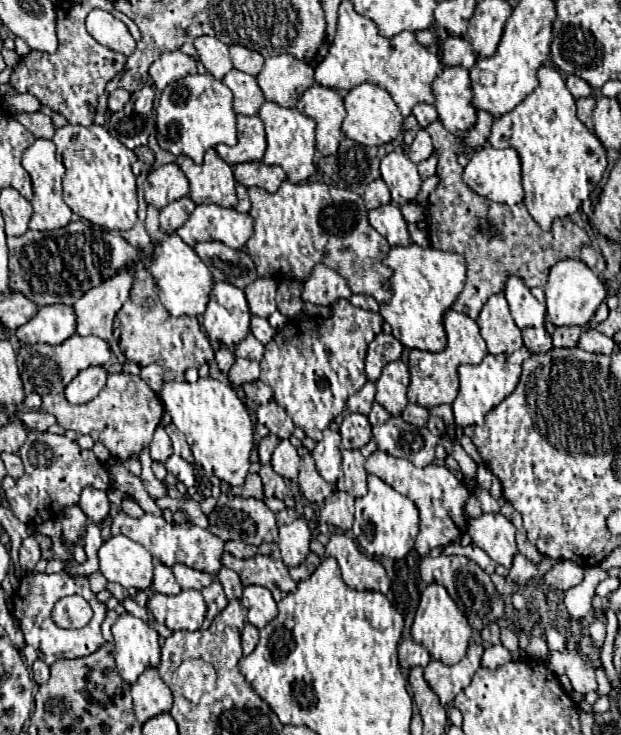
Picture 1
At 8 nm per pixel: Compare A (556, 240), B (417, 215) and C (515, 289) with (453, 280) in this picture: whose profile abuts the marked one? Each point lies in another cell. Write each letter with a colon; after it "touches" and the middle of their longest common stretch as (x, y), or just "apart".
A: touches (465, 268)
B: apart
C: apart

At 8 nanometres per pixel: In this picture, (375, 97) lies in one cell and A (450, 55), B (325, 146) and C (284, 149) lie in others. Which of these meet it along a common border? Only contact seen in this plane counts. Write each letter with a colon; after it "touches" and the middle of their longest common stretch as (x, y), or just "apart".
A: apart
B: touches (344, 116)
C: apart

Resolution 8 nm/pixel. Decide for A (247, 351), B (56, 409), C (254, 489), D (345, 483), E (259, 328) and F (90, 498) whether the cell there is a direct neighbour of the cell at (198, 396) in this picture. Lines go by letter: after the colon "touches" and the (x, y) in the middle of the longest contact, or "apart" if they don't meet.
A: apart
B: touches (161, 401)
C: touches (244, 480)
D: apart
E: apart
F: apart

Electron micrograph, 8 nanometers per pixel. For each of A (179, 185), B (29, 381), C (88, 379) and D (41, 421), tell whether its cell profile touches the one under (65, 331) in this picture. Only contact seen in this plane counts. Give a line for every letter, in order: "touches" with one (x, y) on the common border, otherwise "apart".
A: apart
B: touches (48, 343)
C: apart
D: apart

